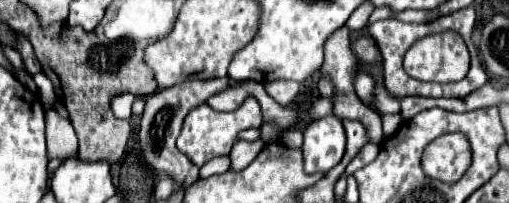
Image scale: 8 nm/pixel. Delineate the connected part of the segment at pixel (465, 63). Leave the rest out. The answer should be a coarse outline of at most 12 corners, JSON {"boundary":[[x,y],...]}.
{"boundary":[[457,32],[419,38],[403,67],[422,82],[459,82],[469,52]]}

